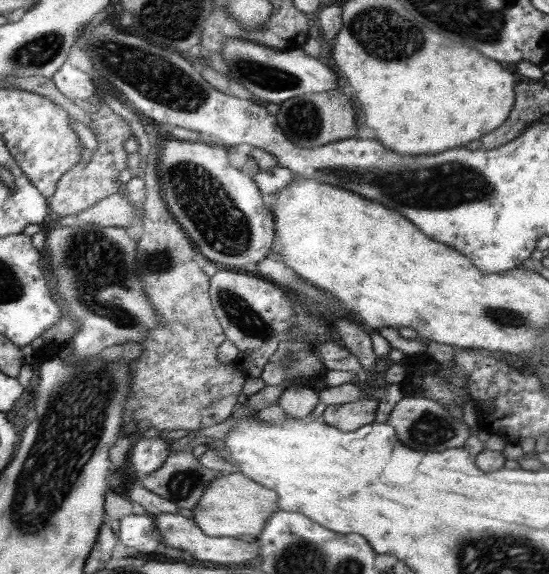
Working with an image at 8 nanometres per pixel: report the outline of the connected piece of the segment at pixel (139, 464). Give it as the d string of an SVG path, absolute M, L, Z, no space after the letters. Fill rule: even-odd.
M154 436L150 439L143 438L131 446L128 456L130 463L140 476L156 471L167 460L171 452L170 445L164 438Z

